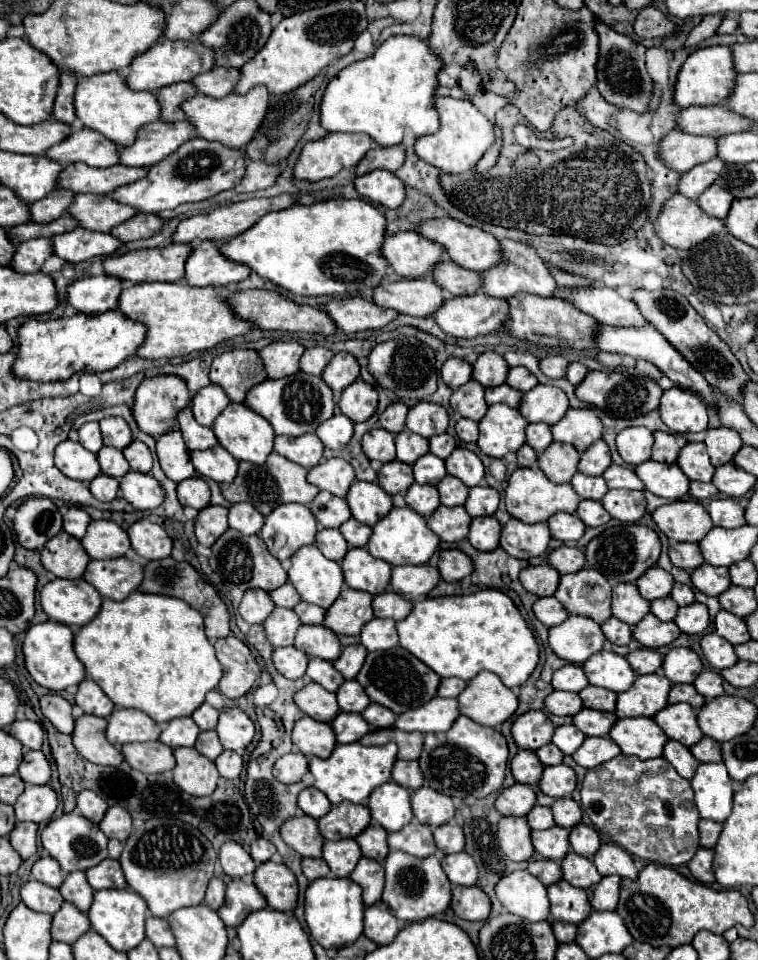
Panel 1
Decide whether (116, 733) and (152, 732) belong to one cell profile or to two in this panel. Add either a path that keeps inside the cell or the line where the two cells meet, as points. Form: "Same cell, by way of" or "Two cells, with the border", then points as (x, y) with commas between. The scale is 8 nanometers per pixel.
Same cell, by way of (133, 730)

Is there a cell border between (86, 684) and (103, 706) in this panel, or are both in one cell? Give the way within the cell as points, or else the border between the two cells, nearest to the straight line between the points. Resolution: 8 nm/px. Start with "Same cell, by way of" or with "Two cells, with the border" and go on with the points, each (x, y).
Same cell, by way of (95, 697)

